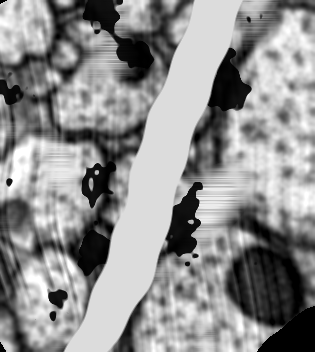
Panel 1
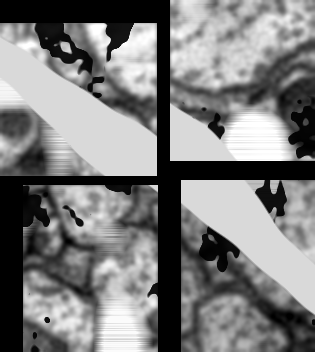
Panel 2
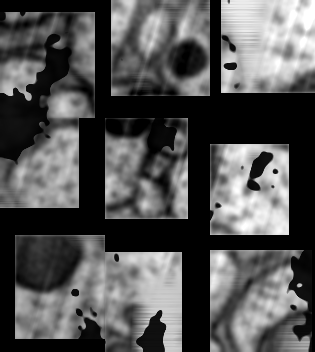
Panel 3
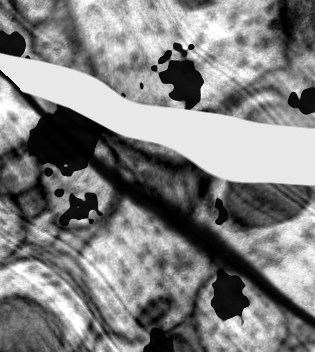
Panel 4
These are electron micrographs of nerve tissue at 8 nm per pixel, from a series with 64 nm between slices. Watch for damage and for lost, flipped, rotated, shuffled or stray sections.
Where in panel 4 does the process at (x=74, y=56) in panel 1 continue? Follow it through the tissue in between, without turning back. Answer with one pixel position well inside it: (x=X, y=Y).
(x=32, y=204)

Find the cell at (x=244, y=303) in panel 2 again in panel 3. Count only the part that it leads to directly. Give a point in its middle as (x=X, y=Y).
(x=57, y=179)

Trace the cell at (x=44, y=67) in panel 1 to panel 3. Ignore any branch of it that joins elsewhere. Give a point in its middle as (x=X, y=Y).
(x=149, y=202)

